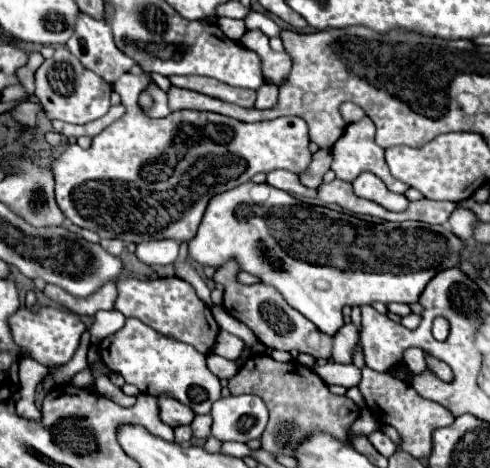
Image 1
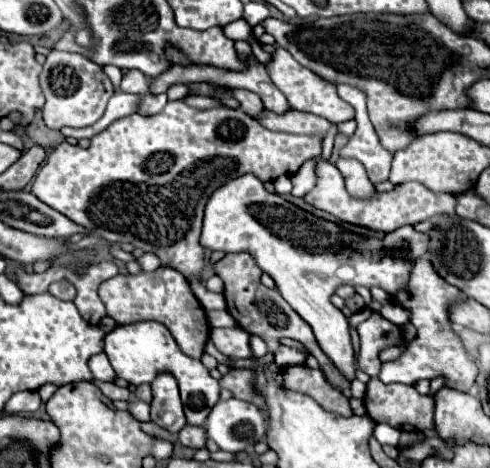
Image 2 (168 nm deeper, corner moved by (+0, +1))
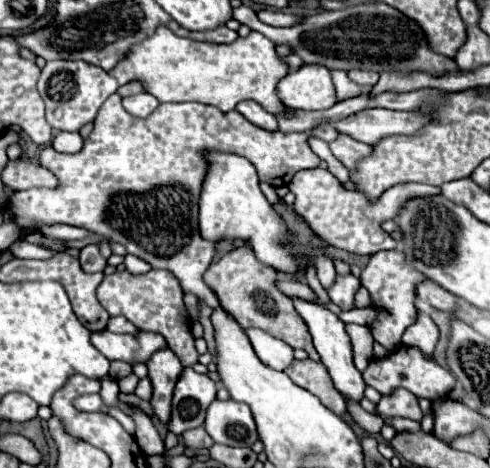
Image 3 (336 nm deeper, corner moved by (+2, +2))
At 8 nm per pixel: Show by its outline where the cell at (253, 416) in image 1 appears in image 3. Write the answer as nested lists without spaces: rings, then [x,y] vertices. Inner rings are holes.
[[[214,400],[206,410],[206,432],[226,446],[252,446],[258,440],[252,412],[236,400]]]

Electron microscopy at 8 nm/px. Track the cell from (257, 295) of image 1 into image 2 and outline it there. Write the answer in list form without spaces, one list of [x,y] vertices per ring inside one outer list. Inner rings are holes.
[[[228,253],[224,255],[216,265],[214,265],[214,271],[216,275],[224,281],[224,297],[226,297],[226,303],[228,303],[228,313],[236,319],[236,323],[248,331],[250,335],[258,335],[266,341],[268,345],[268,351],[276,351],[282,343],[282,339],[296,339],[300,341],[310,355],[314,355],[320,363],[320,371],[324,373],[324,379],[338,391],[342,391],[346,397],[350,397],[350,381],[344,379],[344,375],[336,369],[336,365],[332,363],[332,359],[320,349],[316,337],[314,337],[314,331],[308,323],[304,323],[304,319],[300,319],[300,315],[296,315],[296,311],[284,301],[284,297],[276,291],[276,289],[268,289],[262,287],[262,283],[254,281],[254,279],[260,279],[262,271],[260,267],[256,267],[254,259],[248,255],[248,253]],[[258,295],[264,297],[264,309],[266,313],[260,313],[260,309],[256,307],[256,301],[258,301]]]

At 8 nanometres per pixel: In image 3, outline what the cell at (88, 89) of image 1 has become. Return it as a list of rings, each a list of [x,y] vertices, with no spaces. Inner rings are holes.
[[[52,60],[46,62],[38,80],[38,92],[46,102],[46,120],[54,130],[68,130],[76,132],[84,124],[96,118],[98,108],[104,100],[118,90],[118,82],[98,66],[90,66],[86,62],[66,62],[66,60]]]

